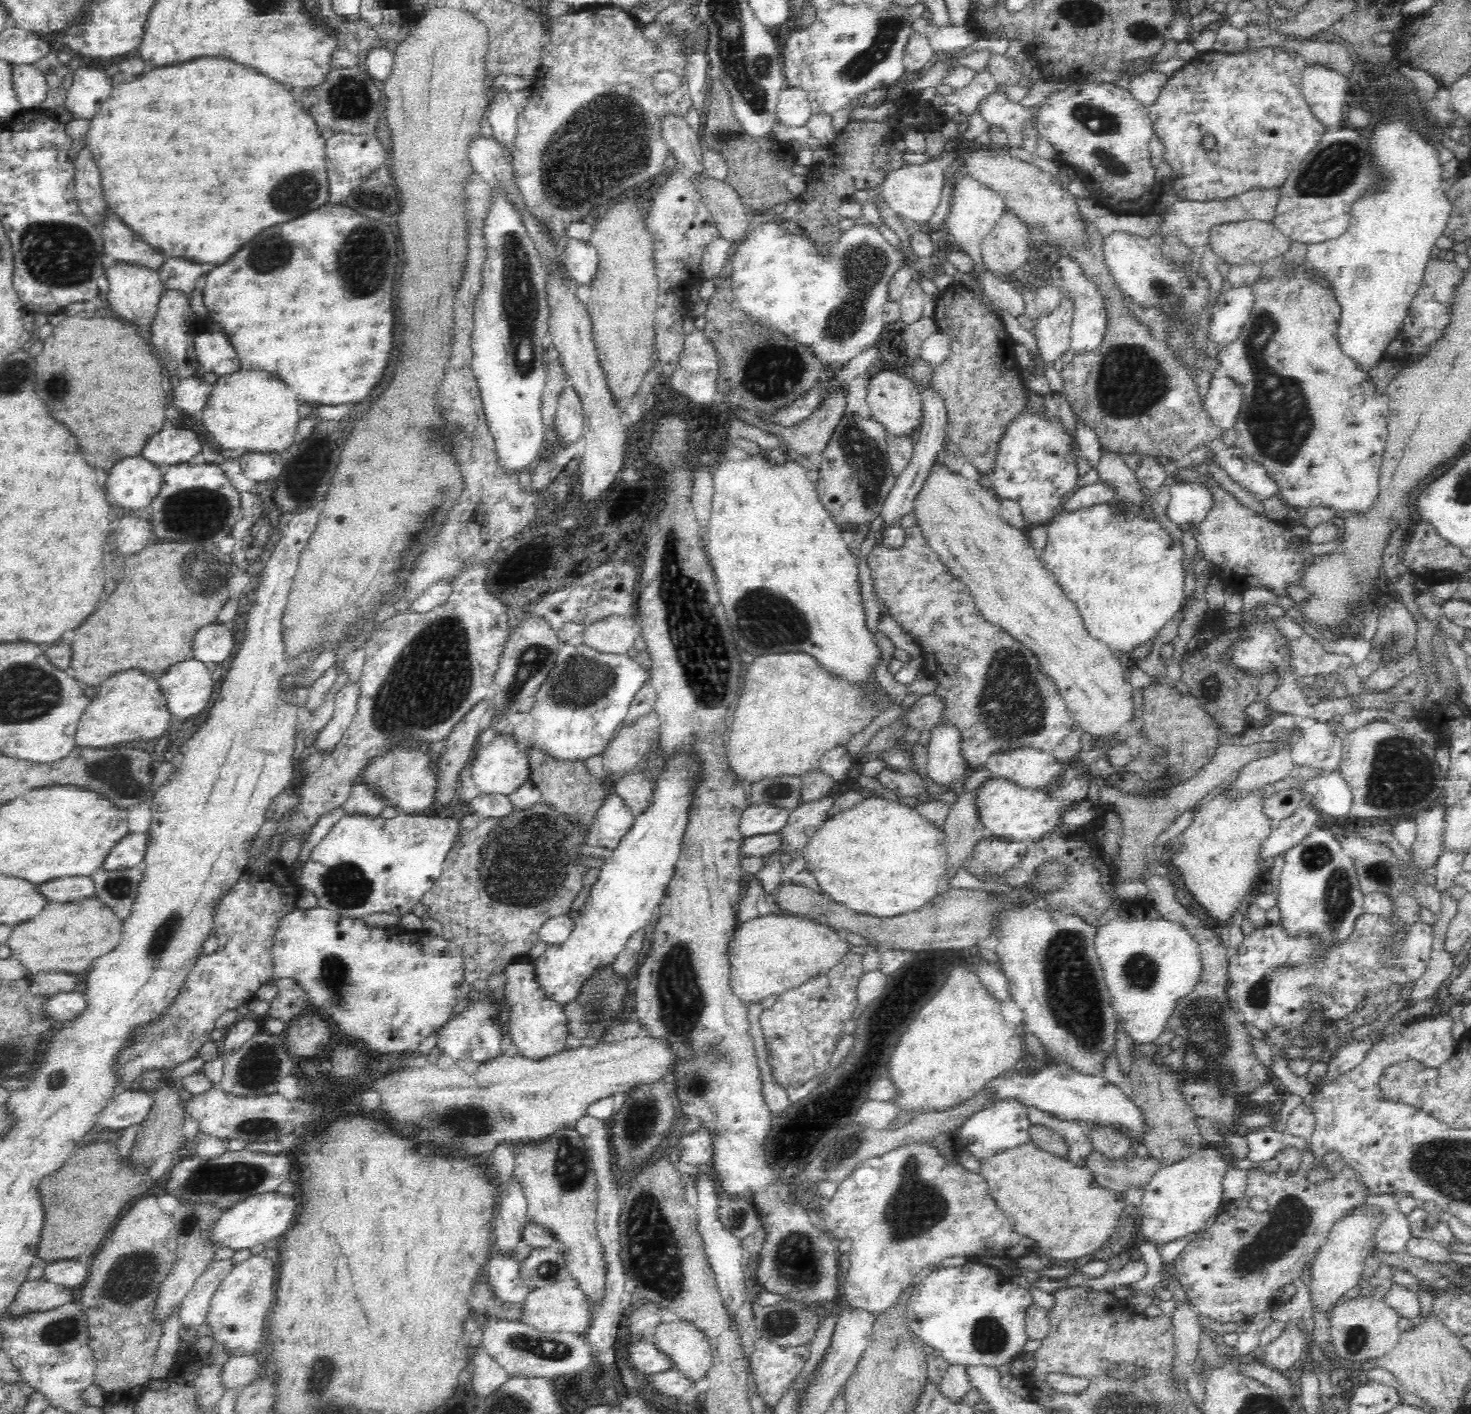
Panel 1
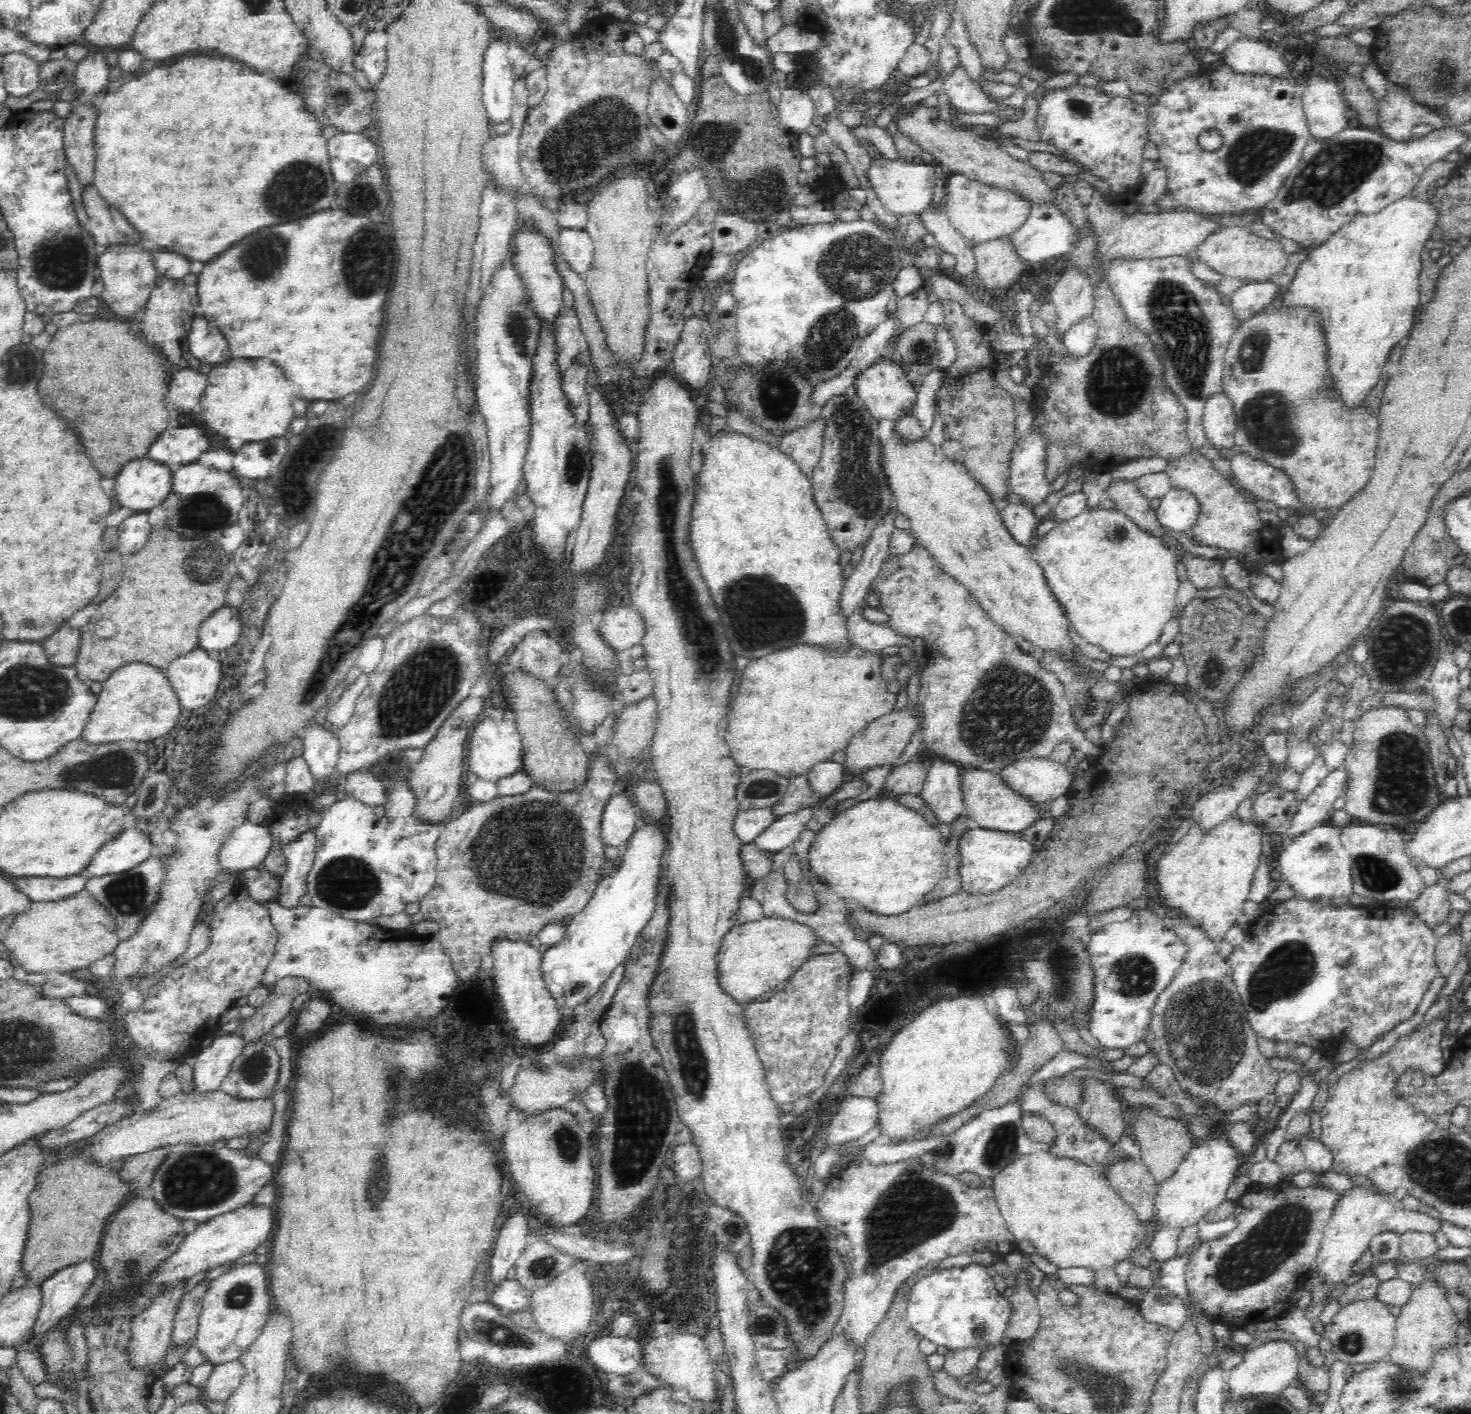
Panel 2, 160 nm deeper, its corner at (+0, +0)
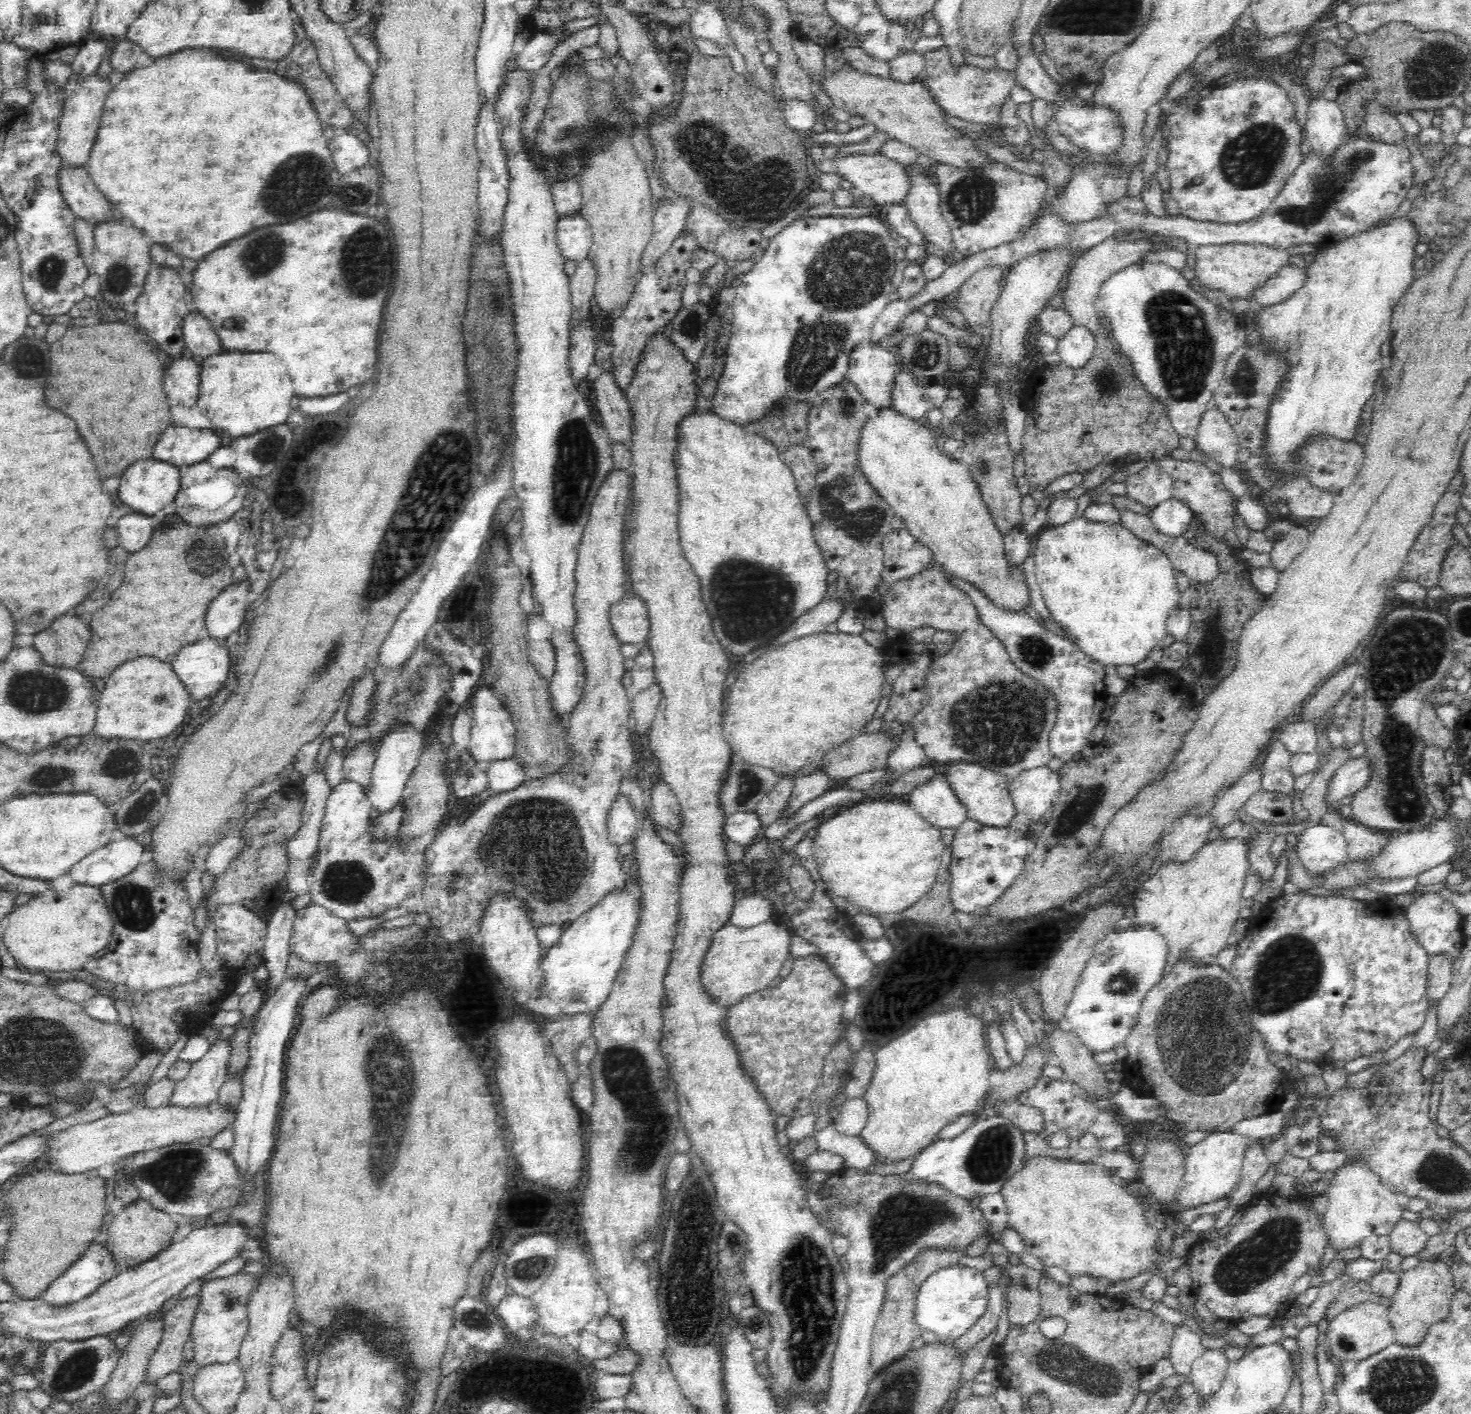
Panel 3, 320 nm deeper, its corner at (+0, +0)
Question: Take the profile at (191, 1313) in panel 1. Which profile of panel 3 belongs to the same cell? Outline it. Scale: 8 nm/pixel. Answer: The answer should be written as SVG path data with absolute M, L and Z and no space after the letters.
M197 1295L179 1299L176 1305L165 1314L162 1342L156 1348L154 1356L150 1358L145 1382L152 1384L179 1367L183 1346L190 1340L194 1316L200 1303Z

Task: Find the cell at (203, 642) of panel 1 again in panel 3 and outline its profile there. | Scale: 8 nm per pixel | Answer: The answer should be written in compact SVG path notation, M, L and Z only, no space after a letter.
M247 579L226 588L226 592L208 608L204 635L224 643L236 630L246 630Z

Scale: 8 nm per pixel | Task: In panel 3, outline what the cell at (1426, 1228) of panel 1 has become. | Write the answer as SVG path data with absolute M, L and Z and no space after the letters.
M1362 1161L1358 1165L1348 1165L1346 1162L1345 1166L1336 1172L1332 1185L1326 1191L1328 1206L1323 1215L1325 1232L1328 1244L1334 1252L1356 1248L1370 1235L1388 1235L1398 1222L1403 1220L1403 1208L1398 1205L1397 1194L1382 1185L1378 1176L1370 1172Z

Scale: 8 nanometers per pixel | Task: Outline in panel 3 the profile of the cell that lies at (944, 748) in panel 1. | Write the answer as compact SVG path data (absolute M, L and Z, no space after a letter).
M936 773L911 794L911 804L918 814L936 828L958 828L967 819L966 807L960 803L946 774Z

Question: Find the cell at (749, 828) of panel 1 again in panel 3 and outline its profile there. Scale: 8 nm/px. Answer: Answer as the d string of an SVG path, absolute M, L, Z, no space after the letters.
M756 811L735 812L726 818L724 834L736 844L752 845L762 837L763 827L762 819Z

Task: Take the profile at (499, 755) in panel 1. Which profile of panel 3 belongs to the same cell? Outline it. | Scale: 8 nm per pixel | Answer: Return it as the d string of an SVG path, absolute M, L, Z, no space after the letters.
M492 687L478 690L470 701L469 709L472 716L470 756L475 762L490 766L493 763L502 763L504 760L514 758L517 729L501 700L494 696Z

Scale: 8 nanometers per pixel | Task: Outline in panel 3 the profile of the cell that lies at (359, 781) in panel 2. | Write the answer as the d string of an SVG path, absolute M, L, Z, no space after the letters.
M357 743L343 758L344 779L359 784L364 792L370 790L376 752L372 744Z

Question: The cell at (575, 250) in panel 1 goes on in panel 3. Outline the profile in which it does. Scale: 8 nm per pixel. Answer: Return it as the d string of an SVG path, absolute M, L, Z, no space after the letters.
M581 214L557 221L555 233L557 248L565 260L574 260L579 264L587 259L594 237L590 225L582 219Z

